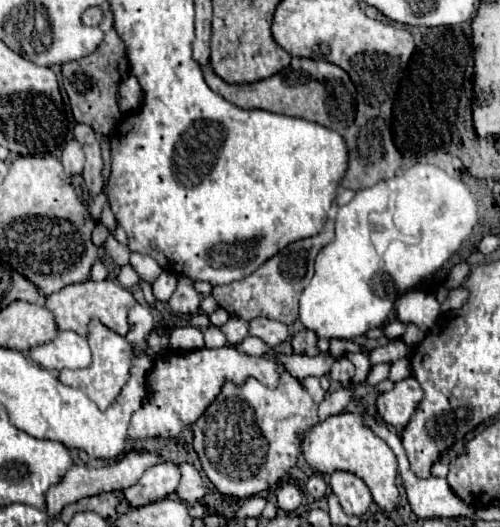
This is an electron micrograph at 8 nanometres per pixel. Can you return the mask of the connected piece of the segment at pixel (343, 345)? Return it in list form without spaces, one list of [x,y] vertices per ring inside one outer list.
[[[332,338],[332,340],[330,340],[330,352],[332,352],[334,356],[344,354],[344,352],[358,352],[358,350],[366,350],[366,348],[354,344],[354,342],[350,342],[350,340],[338,340],[338,338]]]

